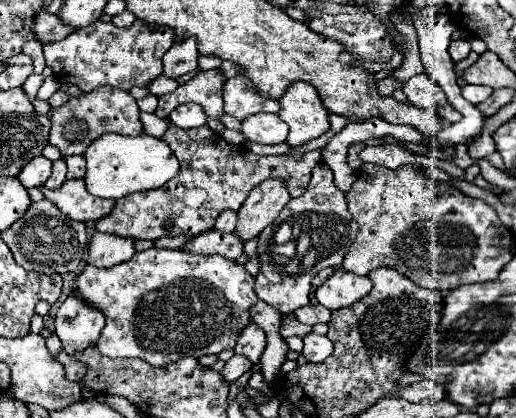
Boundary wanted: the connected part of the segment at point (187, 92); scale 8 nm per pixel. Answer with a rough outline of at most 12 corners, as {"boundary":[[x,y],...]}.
{"boundary":[[199,72],[175,92],[159,96],[155,114],[169,114],[185,104],[201,104],[205,114],[223,112],[225,76]]}

